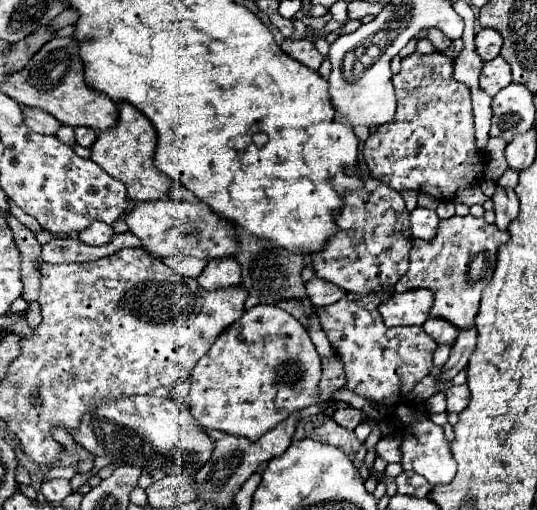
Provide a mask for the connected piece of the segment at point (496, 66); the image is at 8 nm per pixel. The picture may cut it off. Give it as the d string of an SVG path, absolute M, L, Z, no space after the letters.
M501 55L495 57L493 61L483 63L483 71L481 71L481 77L479 77L479 87L489 97L495 97L509 83L511 83L511 69Z

